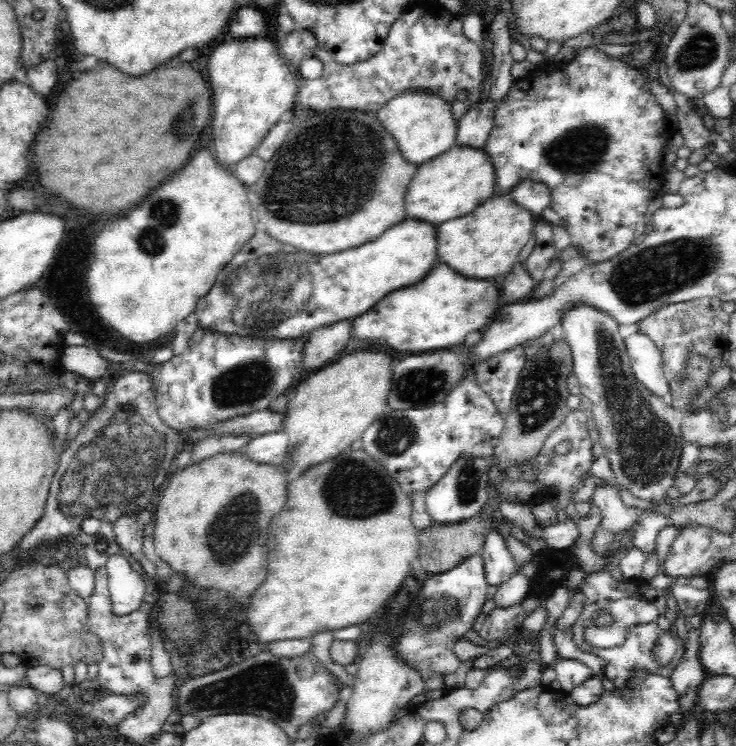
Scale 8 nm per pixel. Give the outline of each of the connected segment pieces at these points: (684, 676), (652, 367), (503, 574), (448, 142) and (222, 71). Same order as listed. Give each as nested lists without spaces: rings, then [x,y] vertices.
[[[690,616],[686,618],[687,628],[690,629],[689,641],[686,646],[686,655],[684,661],[675,666],[670,679],[678,697],[680,697],[680,708],[676,710],[676,714],[670,718],[670,725],[681,728],[684,720],[683,714],[695,702],[699,700],[699,688],[706,679],[707,674],[704,666],[701,664],[699,658],[699,628],[701,625],[702,616]]]
[[[642,331],[623,338],[636,378],[656,396],[667,398],[669,379],[665,375],[660,349]]]
[[[496,530],[488,534],[480,559],[484,564],[483,569],[488,586],[498,587],[518,572],[519,565],[508,553],[504,537],[500,536]]]
[[[404,90],[393,97],[377,114],[380,123],[396,139],[404,158],[420,166],[456,145],[458,123],[454,119],[451,102],[445,100],[440,93],[431,90]]]
[[[253,4],[238,10],[236,18],[230,22],[230,28],[228,28],[234,40],[230,44],[218,46],[210,56],[208,74],[210,74],[212,92],[214,92],[212,94],[212,102],[214,102],[212,126],[214,126],[216,158],[222,164],[236,164],[236,162],[242,162],[244,158],[252,156],[252,152],[255,152],[256,148],[260,146],[268,131],[284,118],[289,118],[294,114],[298,75],[291,70],[285,58],[281,56],[278,46],[274,46],[272,40],[258,38],[258,34],[262,34],[262,30],[266,28],[265,18],[264,12]]]

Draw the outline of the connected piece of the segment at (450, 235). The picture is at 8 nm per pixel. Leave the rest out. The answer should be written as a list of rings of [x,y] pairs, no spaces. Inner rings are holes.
[[[508,194],[485,200],[476,210],[437,226],[439,262],[450,265],[464,276],[499,282],[516,264],[518,254],[522,252],[522,248],[528,244],[528,239],[532,236],[534,230],[532,214],[533,212],[520,206]]]

